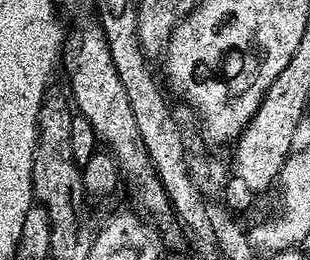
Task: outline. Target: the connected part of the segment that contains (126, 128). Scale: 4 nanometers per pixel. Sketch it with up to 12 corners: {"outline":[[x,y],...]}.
{"outline":[[97,19],[69,29],[64,72],[149,215],[170,199]]}

